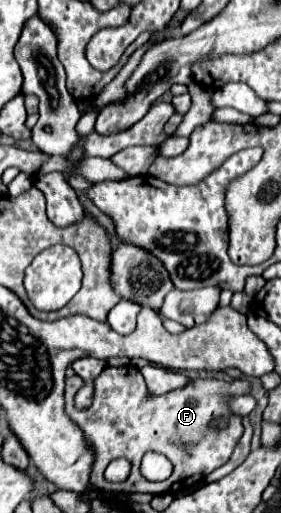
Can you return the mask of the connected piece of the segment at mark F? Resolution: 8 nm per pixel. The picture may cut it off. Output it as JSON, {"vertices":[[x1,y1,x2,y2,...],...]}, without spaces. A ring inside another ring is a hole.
{"vertices":[[134,365,124,367,104,367,104,371,94,379,94,401,88,409,78,409,74,405,74,395,84,385,82,377,70,375,66,379,66,413,84,431,86,439,96,451,96,463,92,467,92,483,96,487,126,491,126,493,178,493,192,491,210,471,222,467,238,439,242,437,242,419,228,409,230,395,242,395,252,391,248,379,236,379,232,383,220,379,194,379,186,387,174,389,160,397,148,397,144,377],[216,419,224,419,224,427,212,427],[146,451,164,453,172,465,174,473,164,483,146,481,140,475,140,459],[114,459,128,459,132,469,124,483,108,483,104,479,104,469]]}

